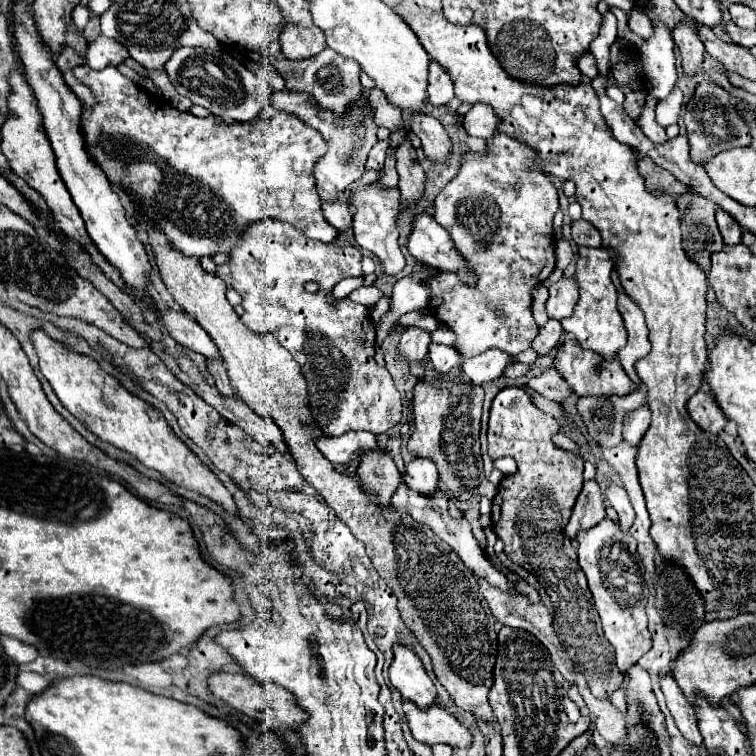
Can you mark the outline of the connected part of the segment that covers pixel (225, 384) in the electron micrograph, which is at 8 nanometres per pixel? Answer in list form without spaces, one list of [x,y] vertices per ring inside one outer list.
[[[207,361],[207,367],[209,367],[209,373],[215,379],[215,387],[219,389],[219,393],[223,393],[225,397],[239,399],[239,395],[233,391],[233,387],[229,387],[229,377],[227,377],[227,371],[221,365],[221,361]]]

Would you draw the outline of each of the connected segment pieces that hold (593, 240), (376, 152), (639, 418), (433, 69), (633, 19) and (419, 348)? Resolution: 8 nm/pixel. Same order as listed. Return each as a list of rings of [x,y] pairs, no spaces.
[[[585,219],[571,223],[571,237],[577,245],[587,245],[587,247],[599,247],[601,245],[599,231],[593,225],[589,225]]]
[[[379,141],[379,143],[369,151],[365,169],[381,171],[381,169],[383,169],[383,161],[385,161],[385,151],[387,151],[387,147],[389,147],[389,141]]]
[[[647,405],[641,407],[641,409],[637,409],[637,411],[631,411],[631,413],[623,419],[623,423],[625,423],[625,425],[623,425],[623,439],[625,439],[627,443],[631,443],[633,447],[639,447],[639,443],[641,443],[645,431],[647,431],[647,427],[649,427],[649,421],[651,421],[651,413],[649,413]]]
[[[431,61],[429,67],[429,85],[427,85],[427,95],[431,105],[445,105],[453,97],[453,83],[451,75],[447,75],[445,67],[439,67],[439,63]]]
[[[631,9],[631,15],[629,15],[629,27],[631,31],[635,31],[639,37],[643,39],[649,39],[655,31],[651,19],[647,15],[643,15],[641,9]]]
[[[419,327],[405,329],[397,345],[399,359],[405,363],[421,363],[427,357],[429,343],[431,343],[431,335],[425,329],[419,329]]]

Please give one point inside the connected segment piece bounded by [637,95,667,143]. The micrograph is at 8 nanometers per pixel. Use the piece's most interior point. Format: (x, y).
(649, 126)

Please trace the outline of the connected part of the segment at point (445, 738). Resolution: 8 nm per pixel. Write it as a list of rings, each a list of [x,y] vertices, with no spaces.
[[[403,701],[403,711],[407,717],[407,725],[417,741],[427,745],[445,743],[451,747],[471,745],[471,735],[467,727],[463,727],[451,713],[441,709],[437,703],[427,709],[419,709],[413,703]]]

